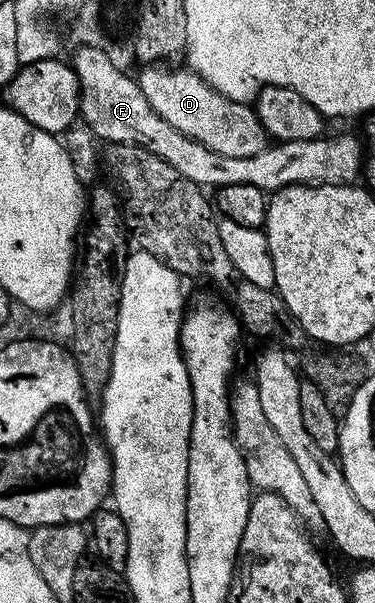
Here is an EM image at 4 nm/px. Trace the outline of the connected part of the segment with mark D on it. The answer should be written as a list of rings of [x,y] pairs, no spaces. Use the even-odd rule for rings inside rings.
[[[152,63],[138,73],[146,103],[150,103],[150,107],[170,123],[170,127],[182,131],[182,135],[202,143],[210,151],[218,151],[218,155],[234,155],[234,159],[258,155],[268,148],[270,138],[251,104],[222,95],[187,67],[176,68],[180,67]]]

